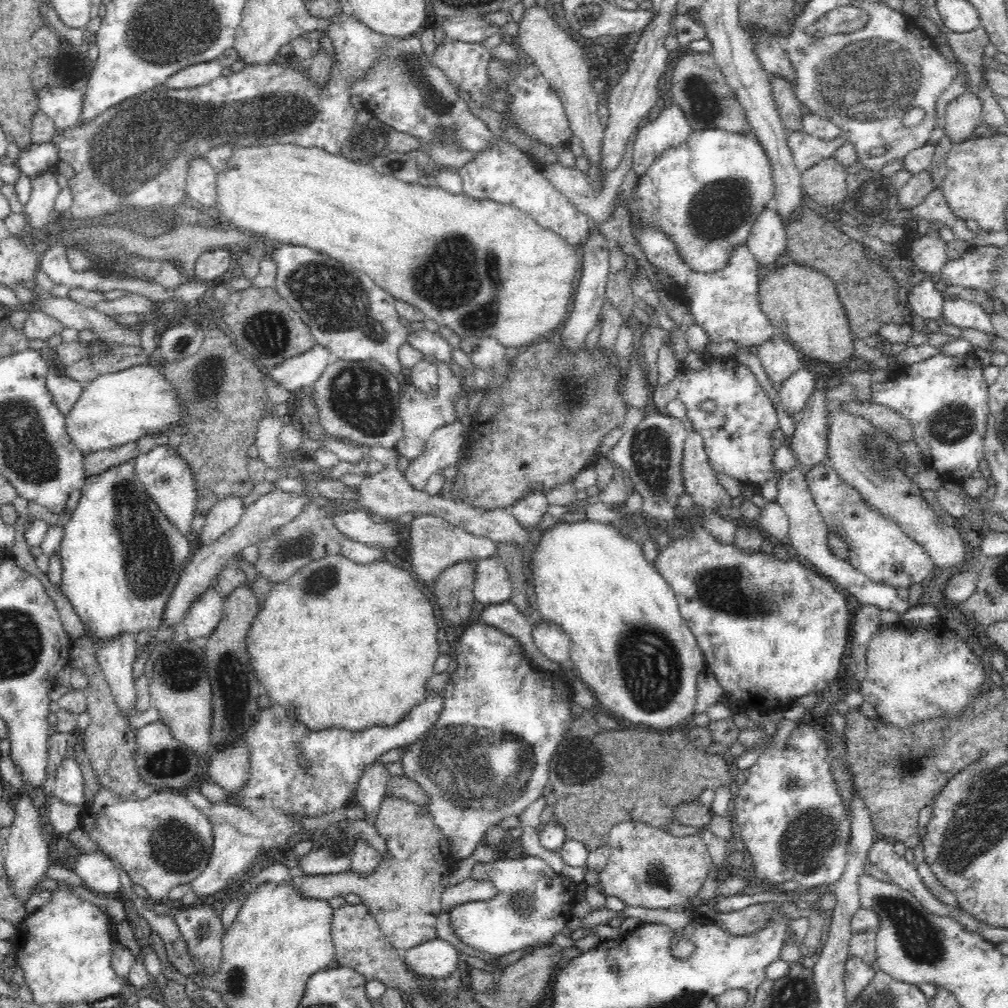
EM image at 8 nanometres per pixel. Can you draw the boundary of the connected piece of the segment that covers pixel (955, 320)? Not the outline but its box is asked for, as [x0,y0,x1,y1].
[942,298,996,334]

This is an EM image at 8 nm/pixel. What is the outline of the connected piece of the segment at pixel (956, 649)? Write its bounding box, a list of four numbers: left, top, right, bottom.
[860,621,990,727]

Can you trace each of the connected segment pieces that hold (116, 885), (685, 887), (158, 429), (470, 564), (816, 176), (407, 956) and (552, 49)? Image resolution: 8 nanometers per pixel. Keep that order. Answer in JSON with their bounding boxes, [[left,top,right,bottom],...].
[[74,851,121,895],[599,822,713,909],[65,365,192,453],[432,558,477,626],[803,157,847,207],[402,938,460,980],[515,6,605,191]]

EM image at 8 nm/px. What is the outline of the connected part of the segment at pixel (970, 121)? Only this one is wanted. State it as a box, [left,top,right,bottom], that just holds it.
[945,89,983,145]

